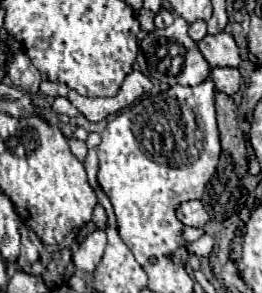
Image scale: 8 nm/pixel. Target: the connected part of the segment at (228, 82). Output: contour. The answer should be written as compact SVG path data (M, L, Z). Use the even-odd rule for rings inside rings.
M212 68L210 78L216 84L216 90L224 92L228 96L232 96L234 92L238 92L240 80L242 80L238 68Z

